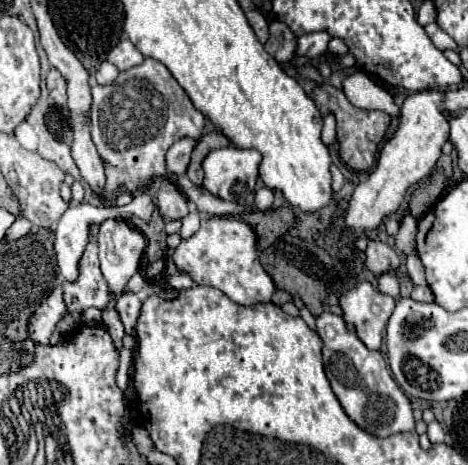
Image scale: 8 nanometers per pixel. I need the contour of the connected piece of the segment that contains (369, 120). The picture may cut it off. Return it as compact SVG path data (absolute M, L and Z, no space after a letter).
M320 85L312 91L312 101L320 109L322 117L326 117L328 113L332 113L336 117L340 157L344 159L344 163L354 171L368 171L370 167L374 167L374 159L376 159L376 153L378 153L378 143L386 135L390 115L384 113L384 111L358 109L346 99L344 91L336 91L336 87L326 87L326 85Z

